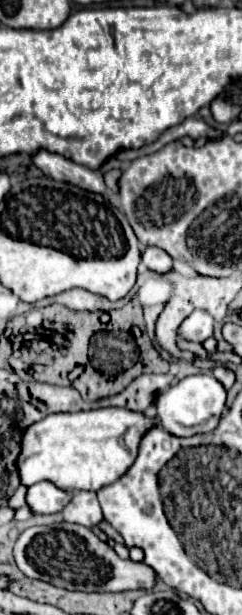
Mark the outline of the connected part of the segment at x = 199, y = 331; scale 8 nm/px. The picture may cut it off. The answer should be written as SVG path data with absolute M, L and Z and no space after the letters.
M193 311L193 315L189 315L189 319L181 325L181 335L189 341L203 343L213 335L213 323L215 321L207 311Z

